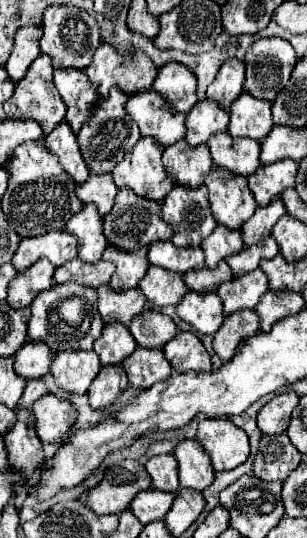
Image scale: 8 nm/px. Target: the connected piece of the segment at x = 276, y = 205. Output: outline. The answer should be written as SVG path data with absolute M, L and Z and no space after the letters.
M274 198L268 206L264 208L256 208L254 216L242 226L242 238L244 238L244 244L246 246L252 246L256 244L258 240L270 236L272 232L272 226L276 224L276 220L280 216L284 216L286 210L284 210L284 204L280 198Z

